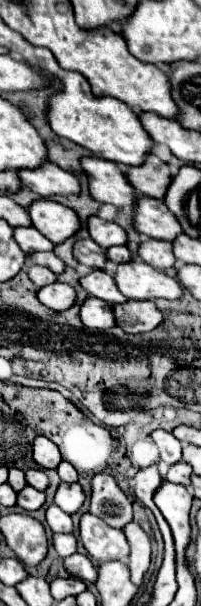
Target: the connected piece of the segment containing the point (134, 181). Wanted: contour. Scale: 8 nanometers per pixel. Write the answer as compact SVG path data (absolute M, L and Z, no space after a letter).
M149 153L145 157L143 165L127 167L125 175L127 175L127 181L131 183L131 187L139 195L157 197L157 199L163 199L165 187L169 185L169 179L171 179L169 167L153 153Z

